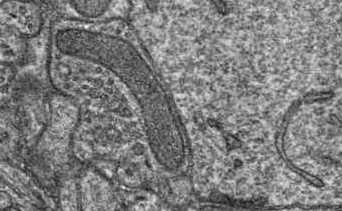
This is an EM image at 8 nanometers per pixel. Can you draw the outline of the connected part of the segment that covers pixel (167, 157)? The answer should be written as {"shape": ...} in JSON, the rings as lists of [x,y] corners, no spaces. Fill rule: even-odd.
{"shape":[[[65,17],[56,18],[51,25],[51,42],[49,55],[49,76],[54,90],[71,97],[80,109],[80,118],[72,135],[72,152],[81,164],[90,164],[96,158],[109,159],[117,164],[131,163],[136,166],[145,179],[145,185],[157,191],[157,186],[165,179],[190,175],[191,151],[185,128],[180,120],[175,103],[168,86],[165,84],[150,56],[142,45],[136,31],[125,19],[116,18],[106,22],[85,22]]]}

